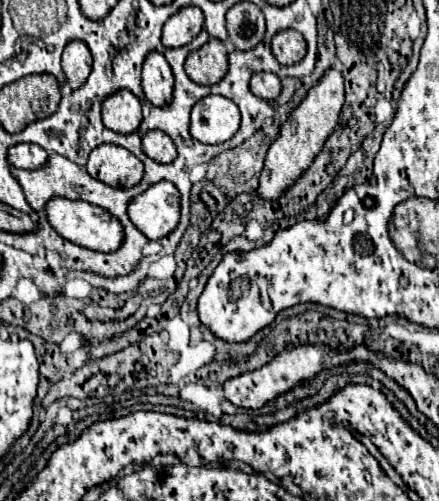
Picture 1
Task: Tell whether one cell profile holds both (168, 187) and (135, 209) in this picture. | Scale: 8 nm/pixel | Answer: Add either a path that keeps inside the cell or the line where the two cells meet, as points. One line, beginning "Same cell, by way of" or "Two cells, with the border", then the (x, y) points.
Same cell, by way of (151, 197)

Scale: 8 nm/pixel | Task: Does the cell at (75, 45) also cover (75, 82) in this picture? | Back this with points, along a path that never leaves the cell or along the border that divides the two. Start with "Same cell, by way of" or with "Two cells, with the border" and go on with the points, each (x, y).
Same cell, by way of (71, 64)

